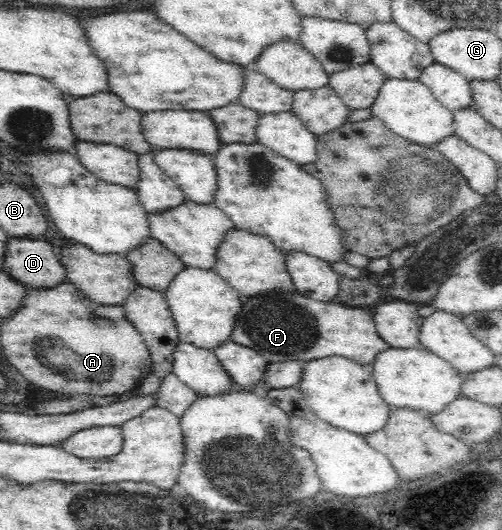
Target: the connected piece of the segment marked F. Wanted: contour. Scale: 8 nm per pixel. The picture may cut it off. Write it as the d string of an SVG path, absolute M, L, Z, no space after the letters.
M273 288L255 296L238 293L241 306L230 340L263 356L268 363L344 356L359 364L371 365L374 356L390 346L377 334L373 316L338 300L315 300L296 290Z

